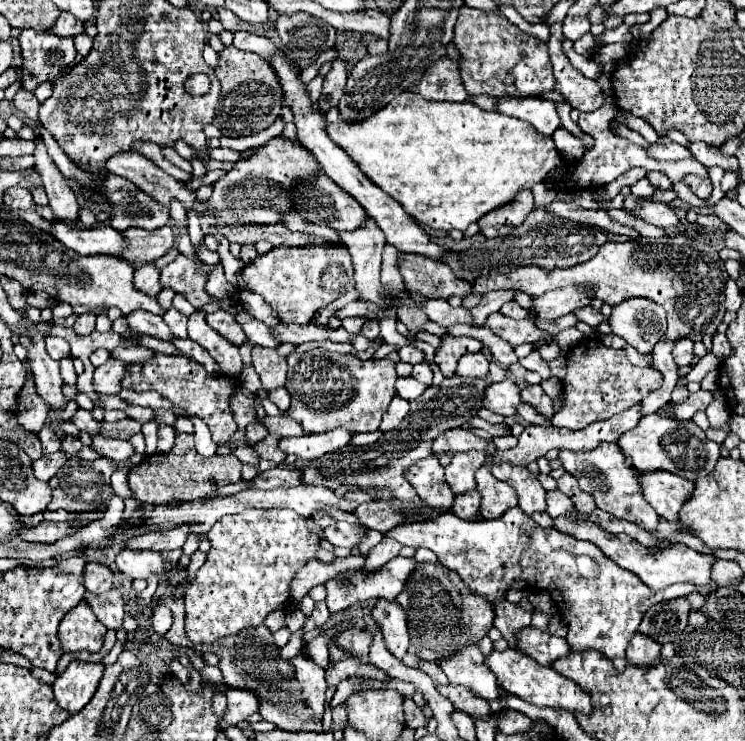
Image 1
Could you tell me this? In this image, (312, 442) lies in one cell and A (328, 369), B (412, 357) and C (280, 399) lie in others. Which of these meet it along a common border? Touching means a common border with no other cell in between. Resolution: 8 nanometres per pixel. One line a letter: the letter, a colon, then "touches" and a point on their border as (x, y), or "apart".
A: touches (330, 430)
B: apart
C: apart

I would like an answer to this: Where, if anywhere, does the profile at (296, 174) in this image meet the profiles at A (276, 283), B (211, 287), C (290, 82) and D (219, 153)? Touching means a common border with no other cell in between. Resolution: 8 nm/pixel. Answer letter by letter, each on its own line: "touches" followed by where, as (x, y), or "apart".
A: touches (258, 295)
B: touches (227, 278)
C: touches (312, 153)
D: touches (245, 156)

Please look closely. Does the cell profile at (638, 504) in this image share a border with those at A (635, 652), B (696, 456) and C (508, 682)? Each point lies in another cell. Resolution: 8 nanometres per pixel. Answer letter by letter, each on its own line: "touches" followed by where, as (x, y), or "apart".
A: apart
B: touches (620, 450)
C: apart

